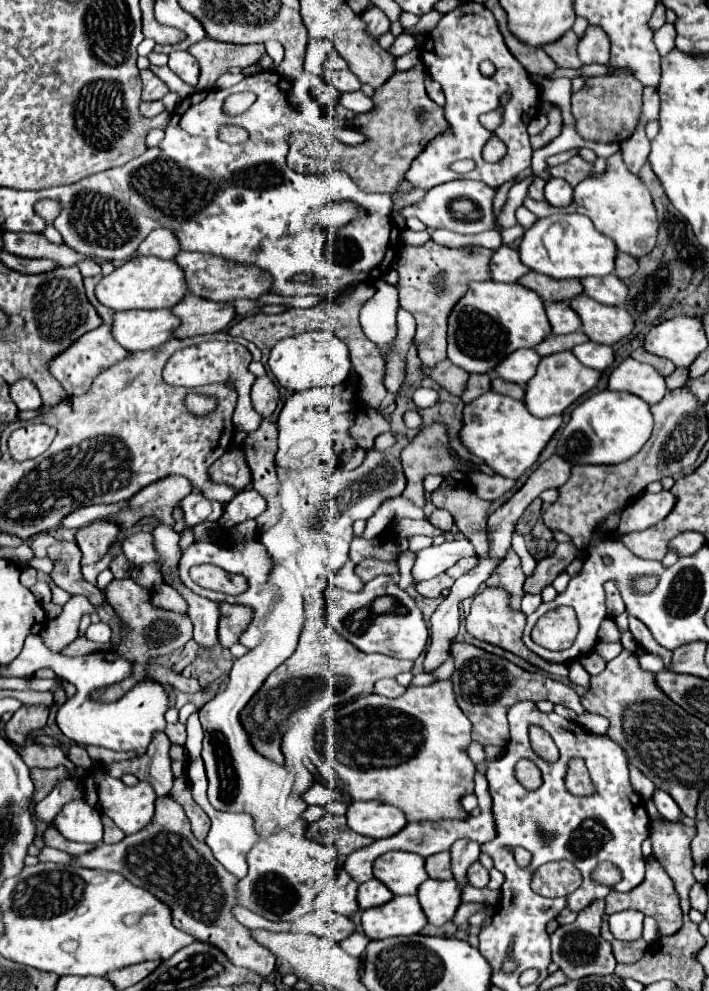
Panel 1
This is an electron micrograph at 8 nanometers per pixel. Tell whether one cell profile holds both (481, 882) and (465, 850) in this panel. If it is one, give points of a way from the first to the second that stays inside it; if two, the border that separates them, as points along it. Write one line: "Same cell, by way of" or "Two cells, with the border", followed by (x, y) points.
Two cells, with the border (468, 883), (466, 877), (467, 868), (469, 868), (469, 866), (473, 864), (473, 862), (476, 862), (479, 859)

